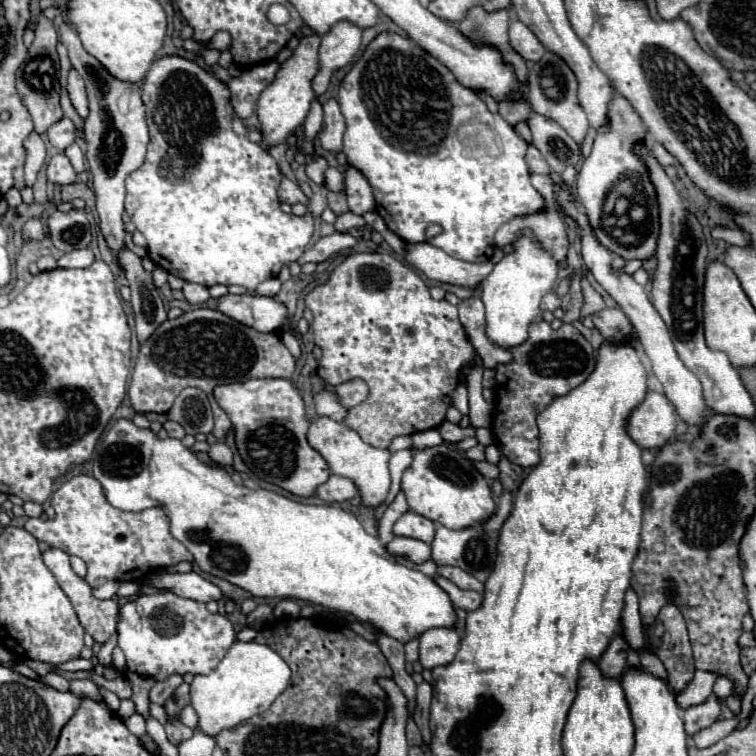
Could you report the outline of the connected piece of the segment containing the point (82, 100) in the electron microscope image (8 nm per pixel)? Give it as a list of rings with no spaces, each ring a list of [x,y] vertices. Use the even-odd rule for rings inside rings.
[[[75,69],[69,71],[69,77],[67,77],[67,91],[69,91],[71,103],[73,103],[73,107],[77,109],[79,117],[85,119],[85,117],[89,115],[87,93],[85,93],[85,87],[83,87],[83,79],[81,79],[81,75],[79,75]]]

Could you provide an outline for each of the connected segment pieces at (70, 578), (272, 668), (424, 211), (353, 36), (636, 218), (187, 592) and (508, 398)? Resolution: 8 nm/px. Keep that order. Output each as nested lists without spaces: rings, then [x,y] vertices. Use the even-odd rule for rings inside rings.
[[[49,549],[49,551],[43,553],[43,561],[45,561],[45,565],[51,569],[51,573],[55,575],[59,587],[65,591],[65,595],[67,595],[69,601],[73,603],[73,607],[75,607],[75,611],[77,611],[77,617],[79,617],[81,627],[85,629],[85,633],[89,633],[89,635],[95,639],[95,643],[101,643],[101,645],[103,645],[103,643],[115,633],[119,605],[117,605],[115,601],[111,601],[111,599],[97,599],[97,597],[93,595],[93,589],[89,587],[89,583],[87,583],[83,577],[79,577],[79,575],[71,569],[71,565],[69,565],[69,555],[67,555],[65,551],[61,551],[61,549]]]
[[[235,641],[223,661],[209,675],[195,675],[191,683],[191,705],[199,717],[199,731],[215,737],[223,729],[237,727],[239,723],[263,713],[287,689],[291,671],[287,663],[267,645]]]
[[[399,33],[377,35],[361,59],[345,75],[337,101],[347,125],[343,135],[343,153],[347,155],[347,163],[357,167],[369,179],[377,201],[377,213],[383,217],[387,227],[407,243],[425,241],[427,225],[435,223],[443,231],[427,239],[431,245],[443,249],[455,259],[483,263],[491,259],[493,237],[503,223],[513,217],[531,215],[545,209],[543,197],[529,179],[529,169],[525,163],[529,145],[515,133],[513,125],[509,125],[497,113],[491,113],[473,89],[463,87],[445,65],[441,65],[413,39]],[[467,121],[483,123],[497,133],[497,157],[473,159],[463,155],[457,129]]]
[[[339,21],[327,35],[323,35],[323,41],[319,45],[319,71],[315,79],[311,81],[315,97],[323,95],[331,83],[331,75],[351,63],[353,55],[357,53],[361,45],[361,29]]]
[[[615,93],[609,105],[609,125],[597,131],[593,151],[583,161],[577,177],[579,201],[587,211],[591,229],[597,241],[623,257],[645,261],[653,257],[659,233],[659,207],[655,197],[655,187],[649,181],[649,171],[643,161],[633,153],[633,145],[647,137],[647,129],[631,107],[631,103]]]
[[[191,571],[191,573],[155,573],[145,583],[153,583],[159,589],[165,587],[179,597],[201,601],[201,603],[219,601],[223,597],[223,593],[217,585],[203,579],[195,571]]]
[[[533,323],[529,339],[511,349],[515,361],[497,365],[497,413],[493,421],[493,435],[501,453],[515,465],[535,467],[539,463],[539,431],[537,415],[561,395],[581,385],[595,369],[593,347],[583,339],[573,325],[565,325],[557,331],[549,323]]]

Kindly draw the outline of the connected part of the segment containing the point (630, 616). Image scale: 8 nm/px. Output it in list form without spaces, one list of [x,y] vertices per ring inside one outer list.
[[[633,589],[627,591],[625,595],[625,607],[623,607],[623,629],[625,629],[625,639],[627,643],[639,651],[643,647],[643,625],[641,625],[641,617],[639,617],[639,601]]]

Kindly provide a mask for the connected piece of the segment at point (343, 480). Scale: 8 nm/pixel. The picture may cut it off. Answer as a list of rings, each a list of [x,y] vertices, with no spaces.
[[[331,475],[323,485],[317,487],[317,497],[323,499],[325,503],[341,503],[349,501],[357,495],[357,487],[351,479],[347,477],[337,477]]]

